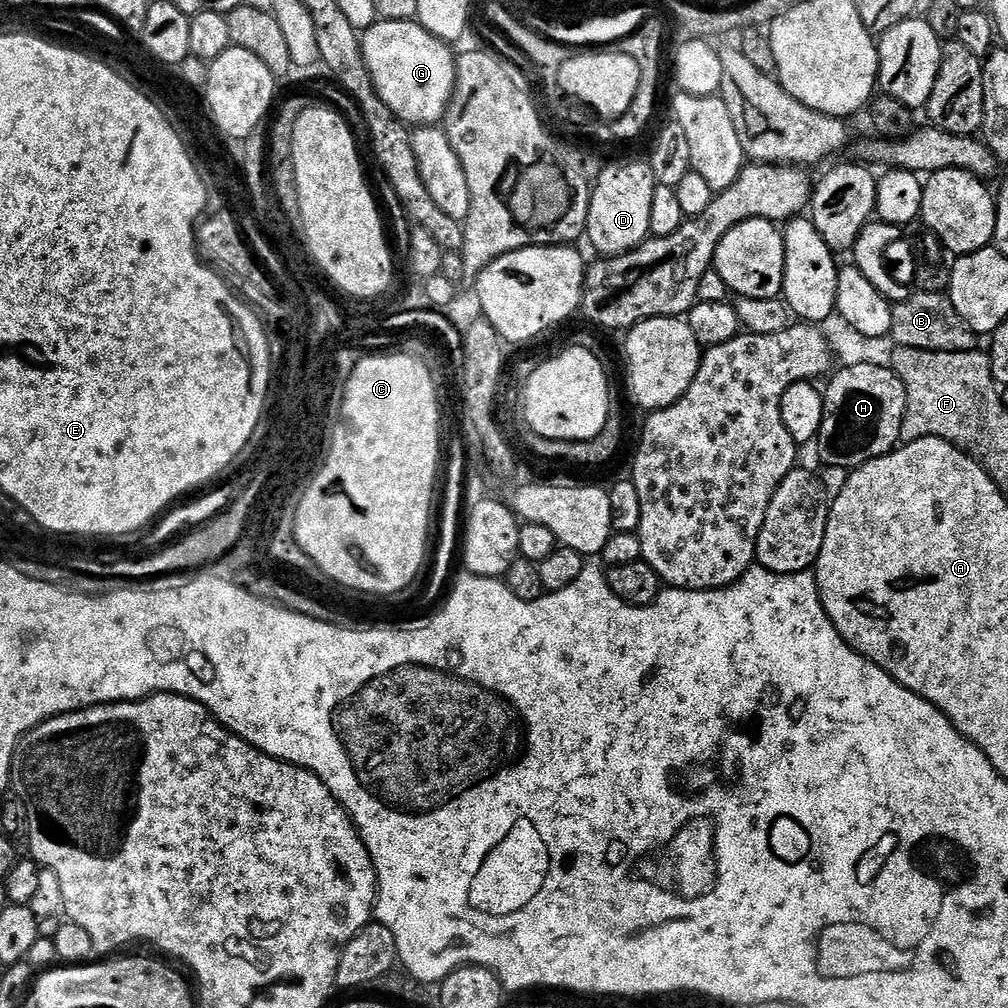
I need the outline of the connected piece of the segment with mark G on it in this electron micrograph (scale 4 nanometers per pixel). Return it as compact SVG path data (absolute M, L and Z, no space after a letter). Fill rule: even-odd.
M377 19L362 36L365 64L373 78L373 86L382 102L393 111L397 119L408 126L436 126L448 115L448 103L456 89L457 57L445 41L430 34L415 19L392 21Z

